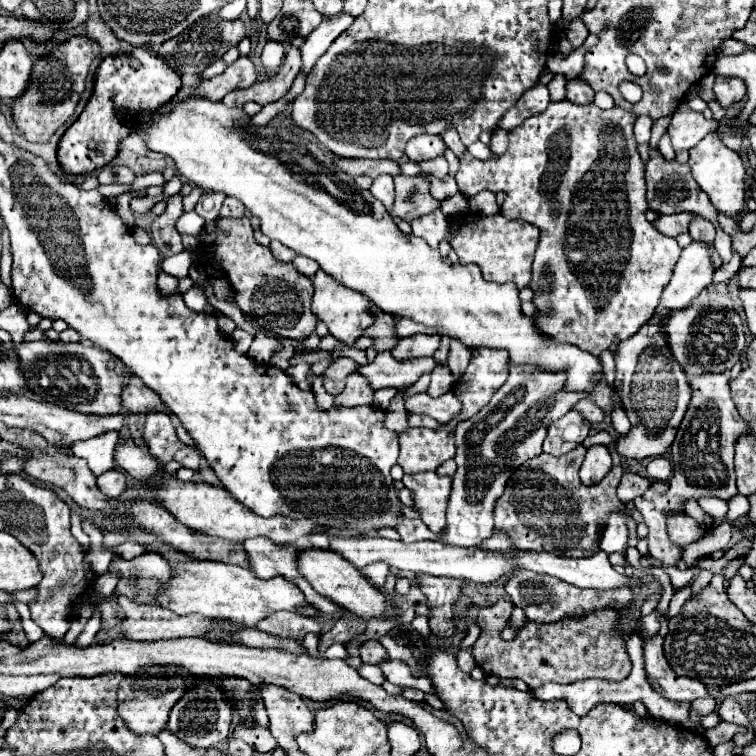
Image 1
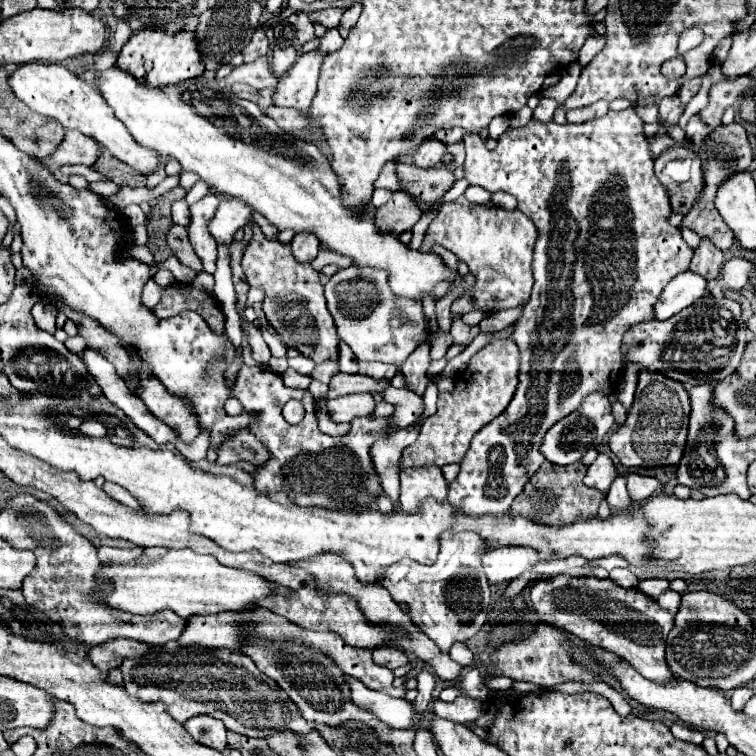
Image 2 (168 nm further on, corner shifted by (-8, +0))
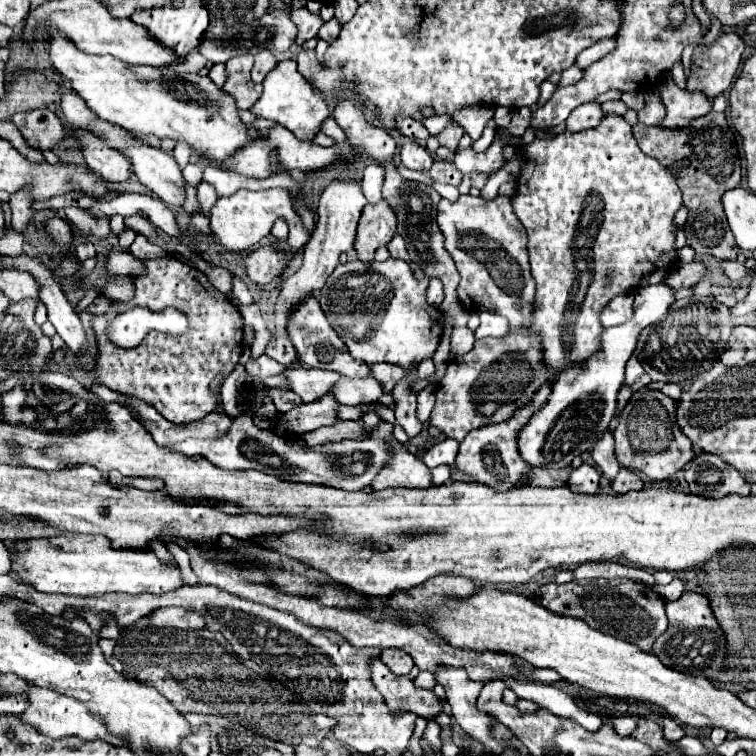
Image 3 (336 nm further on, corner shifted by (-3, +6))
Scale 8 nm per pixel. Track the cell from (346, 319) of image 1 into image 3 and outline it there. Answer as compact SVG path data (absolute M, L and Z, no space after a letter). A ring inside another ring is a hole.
M389 258L385 262L371 264L357 260L339 264L333 274L335 278L327 278L321 288L319 302L331 326L339 338L345 340L345 346L355 360L363 360L367 364L393 362L407 368L423 358L433 358L443 332L441 312L429 306L425 300L427 282L415 280L405 260ZM345 274L357 274L357 278L343 278ZM367 328L369 336L361 338L361 334L367 334Z

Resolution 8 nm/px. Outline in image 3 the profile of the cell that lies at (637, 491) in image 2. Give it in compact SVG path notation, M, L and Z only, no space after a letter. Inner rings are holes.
M621 468L617 478L611 482L611 488L613 488L615 494L627 494L631 490L641 490L643 488L643 480L639 478L637 472Z

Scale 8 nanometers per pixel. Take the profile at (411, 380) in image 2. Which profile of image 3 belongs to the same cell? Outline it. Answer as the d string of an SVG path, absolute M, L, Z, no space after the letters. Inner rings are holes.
M411 366L405 374L405 378L401 378L391 396L395 400L395 420L397 424L407 432L407 436L417 436L423 428L423 424L417 420L415 416L415 408L417 408L417 394L413 392L411 384L413 380L417 380L417 366Z

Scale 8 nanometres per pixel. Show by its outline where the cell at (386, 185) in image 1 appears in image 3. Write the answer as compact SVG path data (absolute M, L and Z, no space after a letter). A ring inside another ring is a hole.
M369 164L363 172L363 194L367 194L369 204L381 200L381 184L383 184L383 168L379 164Z

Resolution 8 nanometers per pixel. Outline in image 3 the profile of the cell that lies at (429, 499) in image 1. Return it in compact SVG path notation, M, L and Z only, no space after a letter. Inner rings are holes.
M395 440L395 458L387 470L379 472L379 478L371 482L373 490L387 488L427 488L431 486L431 468L427 468L415 454L407 452L403 444Z

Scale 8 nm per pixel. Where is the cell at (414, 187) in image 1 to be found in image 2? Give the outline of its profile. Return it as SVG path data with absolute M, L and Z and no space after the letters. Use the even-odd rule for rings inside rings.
M394 192L392 198L376 210L376 224L380 232L396 232L396 236L412 230L418 220L420 210L412 204L412 196L406 192Z

